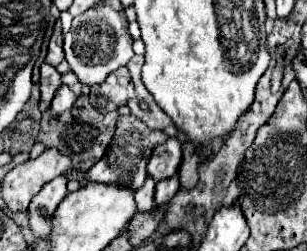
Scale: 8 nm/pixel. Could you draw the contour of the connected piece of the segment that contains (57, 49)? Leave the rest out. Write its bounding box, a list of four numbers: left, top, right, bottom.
[45,20,65,66]

